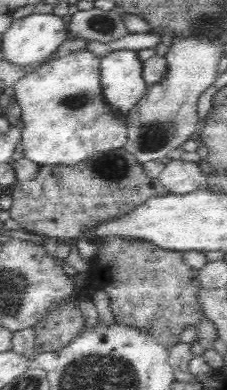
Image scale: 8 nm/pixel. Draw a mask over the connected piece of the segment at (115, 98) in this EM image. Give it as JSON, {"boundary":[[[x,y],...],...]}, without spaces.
{"boundary":[[[117,50],[100,60],[100,81],[108,106],[127,114],[148,89],[135,50]]]}

